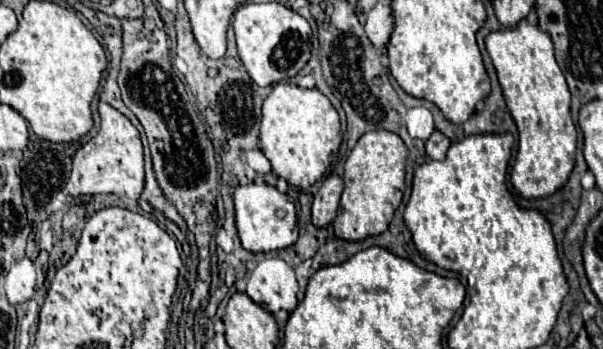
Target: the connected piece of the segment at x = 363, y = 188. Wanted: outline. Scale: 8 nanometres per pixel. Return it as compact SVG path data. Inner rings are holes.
M370 131L364 133L344 163L344 193L340 209L334 219L334 235L344 241L364 241L388 229L394 211L402 203L404 173L406 173L406 145L396 133Z

